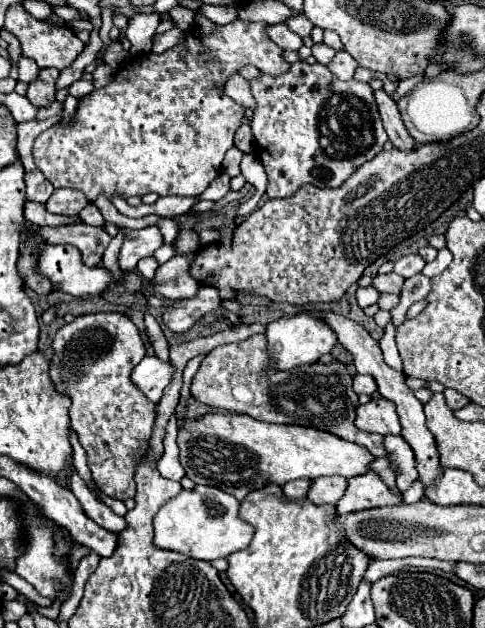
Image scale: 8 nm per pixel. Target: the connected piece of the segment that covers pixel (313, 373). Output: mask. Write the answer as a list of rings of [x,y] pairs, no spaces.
[[[253,334],[243,342],[217,346],[205,356],[197,374],[193,376],[189,388],[191,398],[213,408],[247,414],[255,420],[319,428],[343,440],[365,446],[373,456],[385,454],[381,434],[367,434],[355,426],[355,410],[359,406],[359,396],[353,392],[353,372],[345,362],[315,362],[309,366],[297,366],[297,370],[269,370],[269,374],[261,374],[267,364],[269,354],[265,350],[263,334]]]

